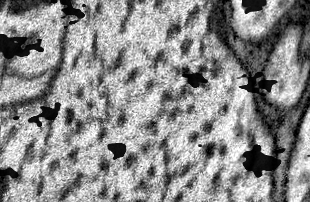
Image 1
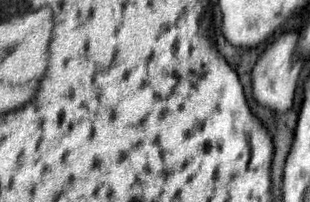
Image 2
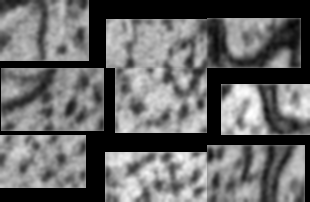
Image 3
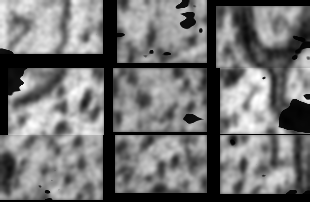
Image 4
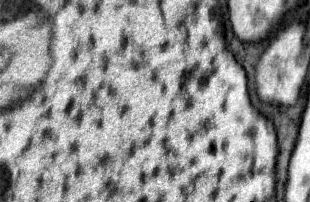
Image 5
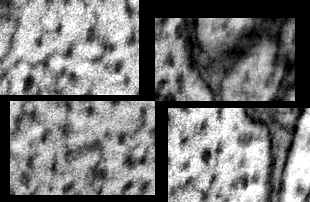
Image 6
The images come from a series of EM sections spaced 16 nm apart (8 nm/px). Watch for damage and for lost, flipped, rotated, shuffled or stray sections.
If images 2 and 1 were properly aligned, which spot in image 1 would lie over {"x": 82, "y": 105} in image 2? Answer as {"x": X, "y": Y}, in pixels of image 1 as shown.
{"x": 90, "y": 104}

